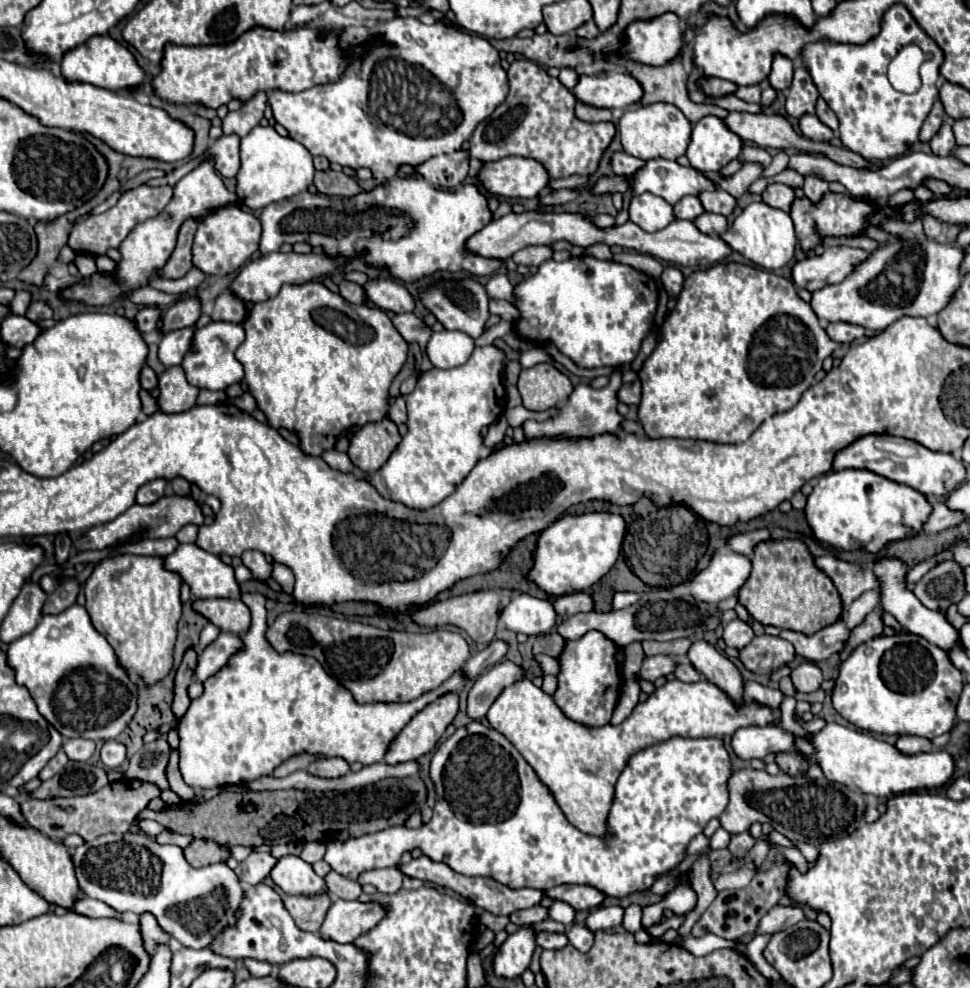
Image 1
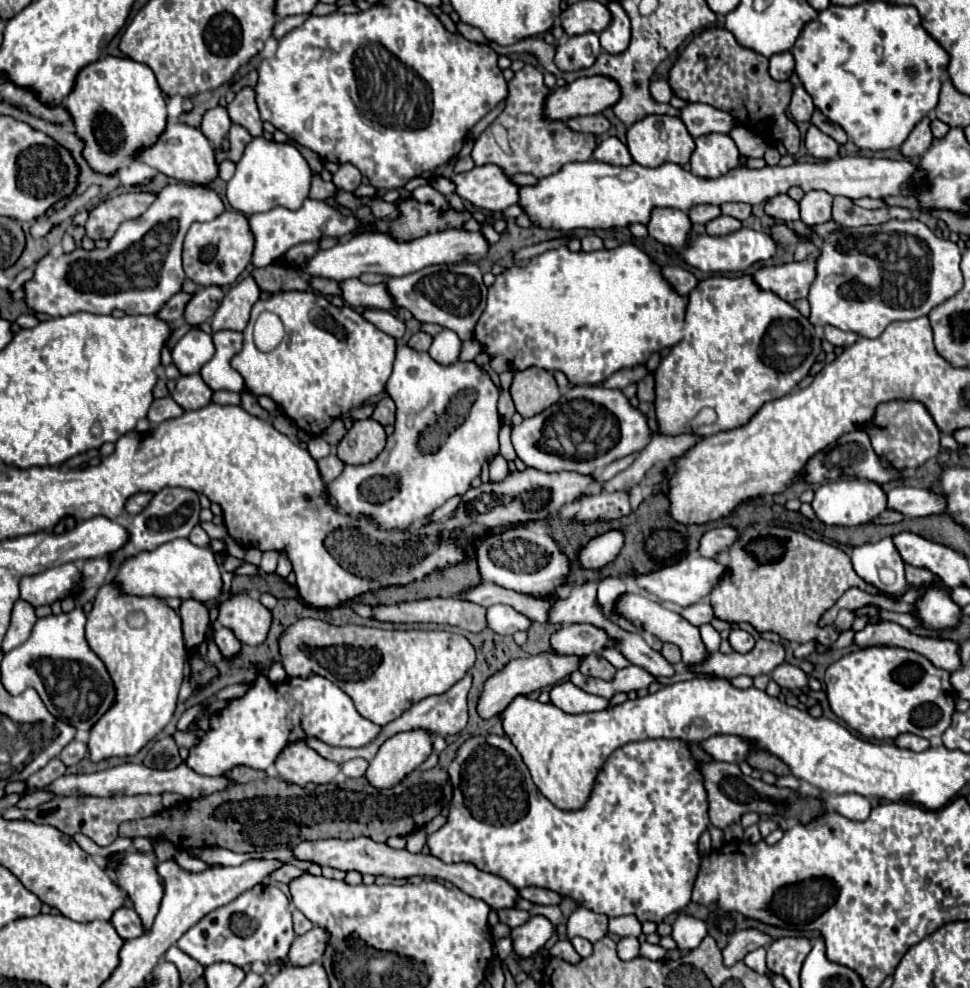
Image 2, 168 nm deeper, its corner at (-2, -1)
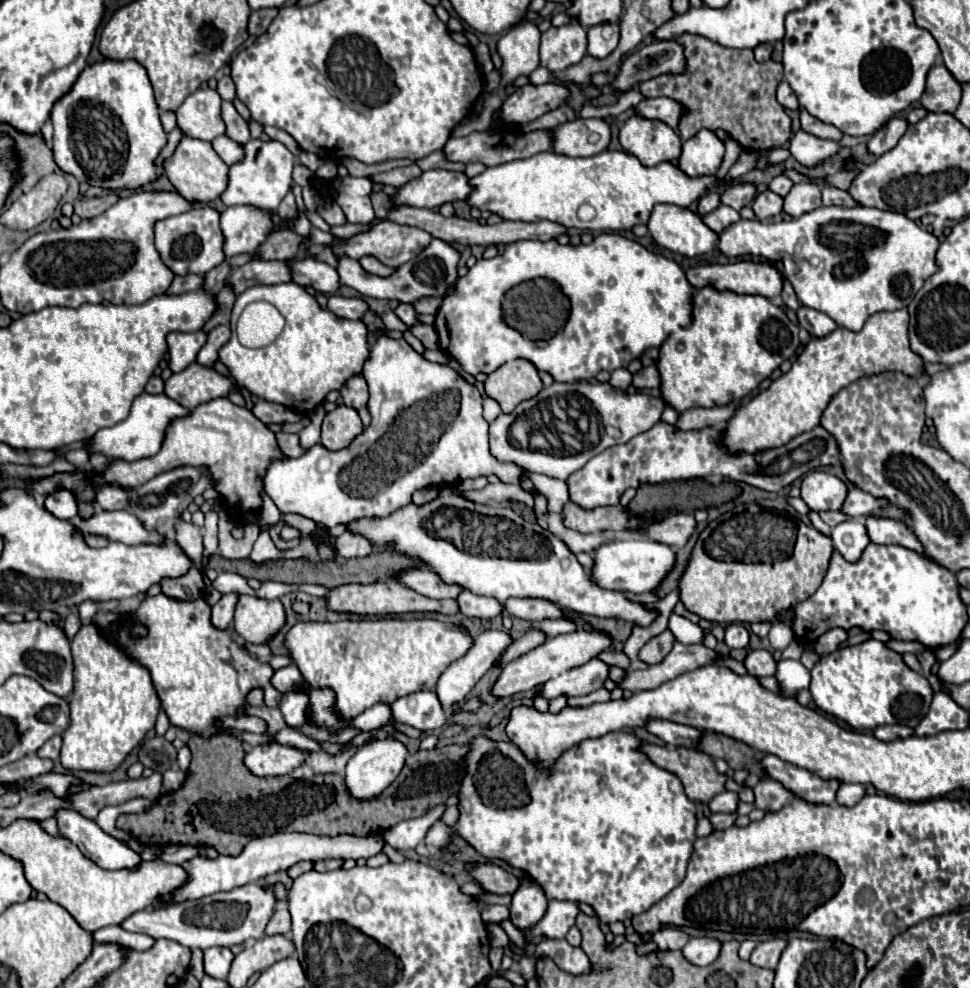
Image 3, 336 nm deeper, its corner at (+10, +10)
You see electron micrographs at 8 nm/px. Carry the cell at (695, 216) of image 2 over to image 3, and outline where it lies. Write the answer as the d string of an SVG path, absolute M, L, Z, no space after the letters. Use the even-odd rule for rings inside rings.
M707 192L707 194L699 200L697 210L699 210L699 214L701 214L701 216L705 216L705 214L713 212L719 204L721 204L721 196L719 196L719 192Z

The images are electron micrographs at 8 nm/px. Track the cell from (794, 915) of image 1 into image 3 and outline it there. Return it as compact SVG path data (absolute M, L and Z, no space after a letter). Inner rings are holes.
M691 938L683 946L683 956L693 966L707 966L719 956L721 942L719 940L707 940L707 938Z

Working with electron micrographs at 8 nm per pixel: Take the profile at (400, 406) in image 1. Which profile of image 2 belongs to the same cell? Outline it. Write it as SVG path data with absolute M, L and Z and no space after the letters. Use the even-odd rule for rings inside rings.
M381 395L379 397L379 405L373 413L373 419L379 421L389 433L393 431L393 425L395 425L395 401L389 397L389 395Z

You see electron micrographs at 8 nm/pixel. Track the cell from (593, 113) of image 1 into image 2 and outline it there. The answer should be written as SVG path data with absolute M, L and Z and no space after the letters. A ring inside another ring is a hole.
M585 115L585 117L571 117L567 121L567 125L575 131L583 131L583 133L593 133L593 135L601 135L605 133L611 123L605 115Z

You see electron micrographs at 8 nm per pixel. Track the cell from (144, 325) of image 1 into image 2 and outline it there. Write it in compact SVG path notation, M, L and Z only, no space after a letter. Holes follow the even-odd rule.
M177 293L177 295L173 295L173 297L155 313L161 321L169 323L173 328L173 334L168 344L170 352L171 349L173 349L173 345L175 345L189 329L192 329L183 317L183 309L185 309L185 305L187 305L189 299L191 299L189 293Z

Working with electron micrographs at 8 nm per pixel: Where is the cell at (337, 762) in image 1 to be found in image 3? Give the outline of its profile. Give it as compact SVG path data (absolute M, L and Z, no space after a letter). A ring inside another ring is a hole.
M267 744L267 746L253 746L245 752L243 764L255 776L283 776L291 774L293 768L303 764L303 752L281 746L281 744Z

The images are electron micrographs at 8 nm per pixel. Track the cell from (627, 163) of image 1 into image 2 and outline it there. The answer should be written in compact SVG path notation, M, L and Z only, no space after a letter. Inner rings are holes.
M607 137L605 141L601 141L595 149L595 159L609 165L621 165L621 167L627 167L633 163L627 147L617 137Z

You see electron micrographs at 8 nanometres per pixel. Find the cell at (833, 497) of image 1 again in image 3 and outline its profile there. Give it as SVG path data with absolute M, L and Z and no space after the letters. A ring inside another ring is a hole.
M809 472L801 484L801 498L815 512L839 510L847 496L847 486L843 480L829 472Z

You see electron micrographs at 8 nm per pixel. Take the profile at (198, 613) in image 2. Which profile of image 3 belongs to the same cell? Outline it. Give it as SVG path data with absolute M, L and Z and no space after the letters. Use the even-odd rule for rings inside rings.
M191 568L187 574L177 576L177 578L163 578L161 580L161 590L163 594L179 600L195 600L203 596L205 582L203 576L197 568Z

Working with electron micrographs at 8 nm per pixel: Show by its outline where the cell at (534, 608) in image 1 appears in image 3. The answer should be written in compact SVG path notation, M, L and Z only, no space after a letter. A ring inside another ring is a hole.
M461 590L461 594L457 596L457 604L459 604L459 612L467 618L489 620L503 612L503 606L497 600L491 600L487 596L475 596L473 592L467 590Z

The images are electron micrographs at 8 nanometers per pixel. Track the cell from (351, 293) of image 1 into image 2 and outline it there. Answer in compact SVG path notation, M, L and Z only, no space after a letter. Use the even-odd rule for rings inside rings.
M313 279L311 289L319 291L321 295L341 295L341 285L335 279Z

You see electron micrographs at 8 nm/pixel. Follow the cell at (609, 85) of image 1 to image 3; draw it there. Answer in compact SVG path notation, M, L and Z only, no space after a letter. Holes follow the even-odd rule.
M553 82L541 84L541 86L527 84L523 88L517 88L513 94L509 94L503 100L499 108L499 118L507 124L521 126L565 104L567 96L569 96L567 88Z

